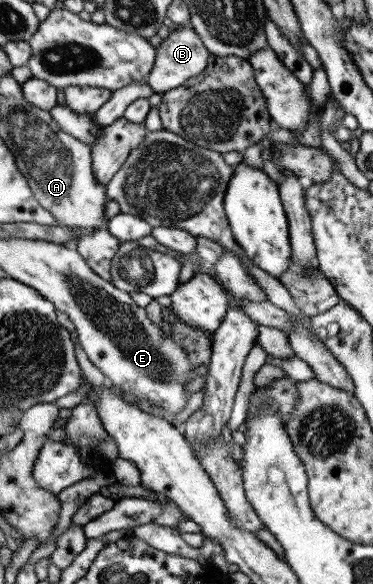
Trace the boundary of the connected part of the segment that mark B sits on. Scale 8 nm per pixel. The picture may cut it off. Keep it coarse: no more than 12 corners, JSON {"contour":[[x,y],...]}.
{"contour":[[190,25],[158,46],[148,86],[183,87],[211,58]]}

